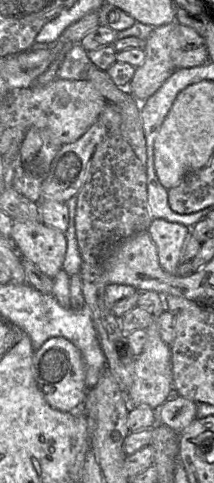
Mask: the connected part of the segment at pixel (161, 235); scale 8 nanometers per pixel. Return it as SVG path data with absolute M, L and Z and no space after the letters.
M152 219L147 232L157 248L159 264L169 274L176 274L182 248L191 228L163 219Z

